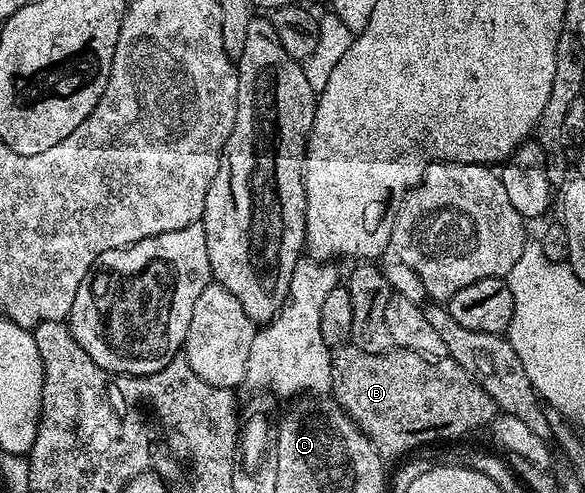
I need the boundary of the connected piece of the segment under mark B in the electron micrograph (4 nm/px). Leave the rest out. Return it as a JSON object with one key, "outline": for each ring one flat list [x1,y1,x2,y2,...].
{"outline":[[350,344,338,347,331,355,330,393,339,407,358,424,359,431,375,445,379,457,384,460,402,459,415,452,410,450,426,442,435,442,438,438,459,438,478,426,490,427,497,416,497,407,489,392,482,390,467,375,465,368,461,368,461,364,448,357,432,360,417,351,396,348,374,354,361,352,361,348]]}

